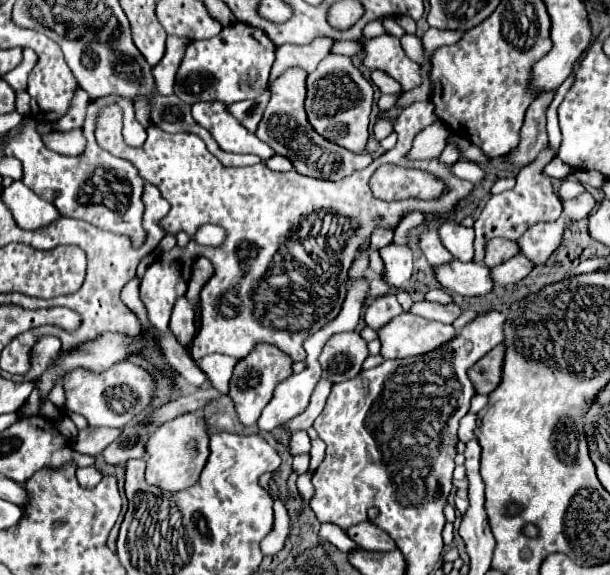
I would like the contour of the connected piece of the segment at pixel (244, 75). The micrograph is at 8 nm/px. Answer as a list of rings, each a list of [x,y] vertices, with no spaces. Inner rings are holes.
[[[233,23],[213,39],[189,43],[185,59],[177,71],[175,95],[189,105],[197,101],[221,101],[229,105],[235,101],[253,99],[267,85],[273,57],[275,45],[263,31],[247,23]]]

